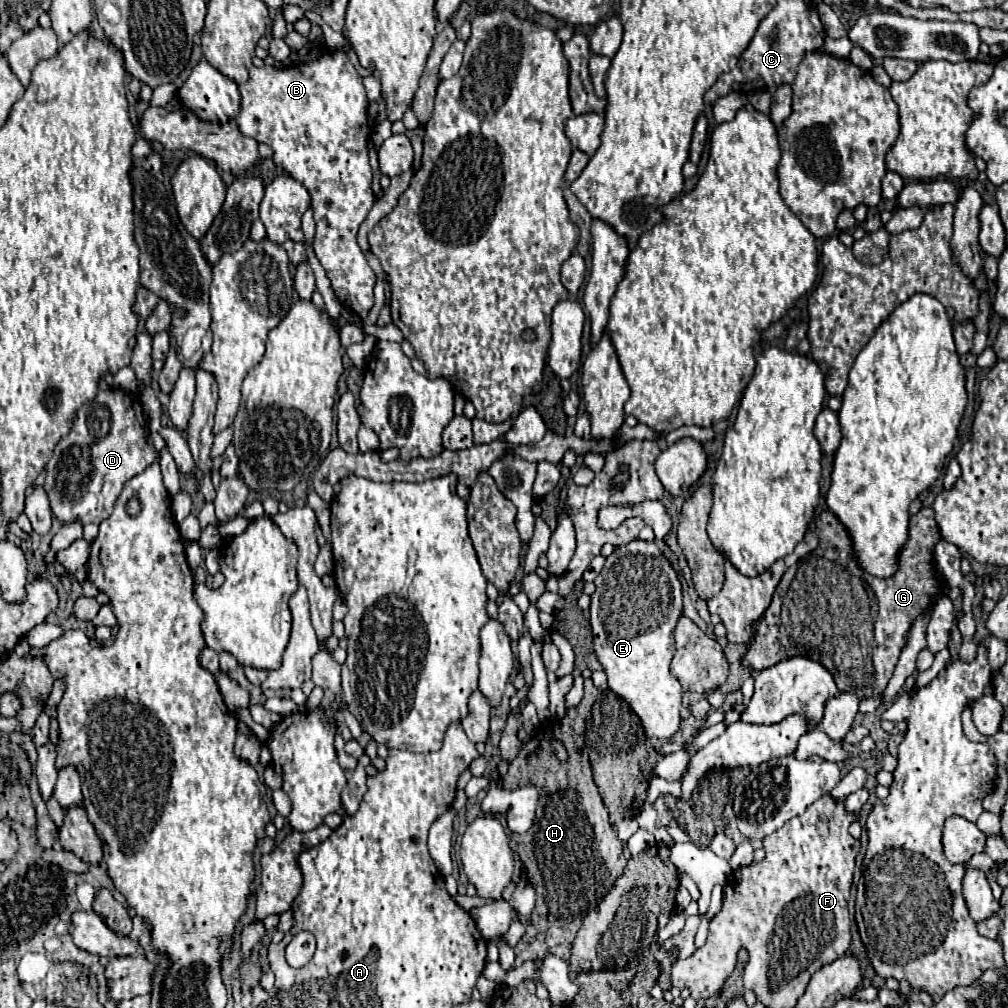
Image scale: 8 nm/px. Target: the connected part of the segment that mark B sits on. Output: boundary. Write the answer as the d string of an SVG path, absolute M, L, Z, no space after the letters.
M322 51L318 59L302 63L298 67L252 67L250 79L240 85L240 95L242 107L240 115L236 117L240 133L256 139L258 143L270 145L274 151L276 167L288 171L310 191L316 219L316 235L312 241L312 249L320 265L326 269L326 275L332 281L332 289L338 301L346 309L354 311L358 317L366 319L370 309L374 307L376 275L356 243L356 233L360 223L372 209L376 197L372 193L372 171L366 147L372 123L366 113L368 99L366 89L362 85L362 77L358 77L354 65L348 61L344 51Z

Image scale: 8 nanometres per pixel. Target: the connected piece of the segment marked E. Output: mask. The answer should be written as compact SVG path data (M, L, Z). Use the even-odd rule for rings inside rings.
M636 539L634 543L628 543L626 547L616 547L614 553L610 557L606 557L606 563L604 563L604 569L600 571L600 575L596 577L596 593L592 595L592 605L590 605L590 621L592 621L592 633L594 633L594 653L602 665L602 669L606 671L608 675L608 687L620 695L630 707L632 711L638 715L642 727L644 727L644 735L646 737L656 737L656 739L670 739L678 729L680 729L680 701L682 701L682 687L678 683L678 679L674 679L674 675L670 673L670 661L674 657L674 627L678 623L678 617L682 615L682 587L680 587L680 581L670 565L670 561L660 553L660 549L654 545L654 543L646 543L646 541L640 541Z

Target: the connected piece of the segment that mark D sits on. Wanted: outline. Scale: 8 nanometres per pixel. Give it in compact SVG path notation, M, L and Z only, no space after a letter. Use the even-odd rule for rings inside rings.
M116 389L98 391L96 399L86 403L76 419L72 431L62 437L46 465L44 491L50 499L52 515L62 523L96 523L100 525L110 517L116 497L122 491L122 485L138 475L142 467L148 467L154 459L160 459L164 485L171 497L180 491L179 471L174 458L163 449L156 451L148 443L148 427L142 415L140 399L138 411L134 411L134 397L120 393Z

